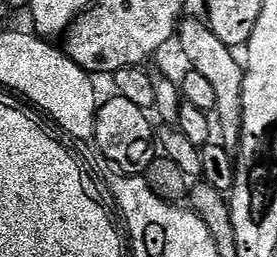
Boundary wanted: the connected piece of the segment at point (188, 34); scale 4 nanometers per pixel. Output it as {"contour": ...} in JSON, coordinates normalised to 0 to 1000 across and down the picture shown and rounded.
{"contour":[[[726,62],[686,66],[643,101],[635,140],[650,152],[653,179],[664,183],[679,214],[682,241],[697,280],[736,292],[773,358],[769,436],[787,440],[780,455],[780,502],[801,514],[794,533],[798,560],[819,580],[856,584],[859,545],[874,521],[874,292],[881,253],[870,233],[845,226],[848,195],[827,175],[794,167],[780,136],[762,121],[758,101],[744,93]]]}

